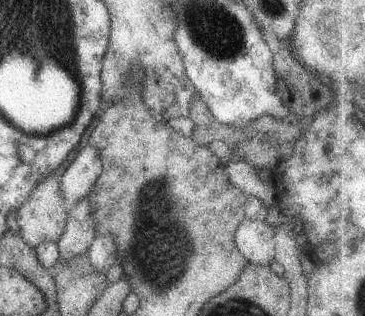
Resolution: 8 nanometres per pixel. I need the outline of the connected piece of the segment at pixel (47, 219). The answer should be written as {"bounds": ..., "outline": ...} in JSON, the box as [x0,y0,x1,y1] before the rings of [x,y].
{"bounds":[16,174,69,247],"outline":[[[49,174],[40,181],[27,201],[16,211],[18,234],[27,247],[41,243],[57,243],[63,235],[69,206],[59,191],[59,178]]]}

